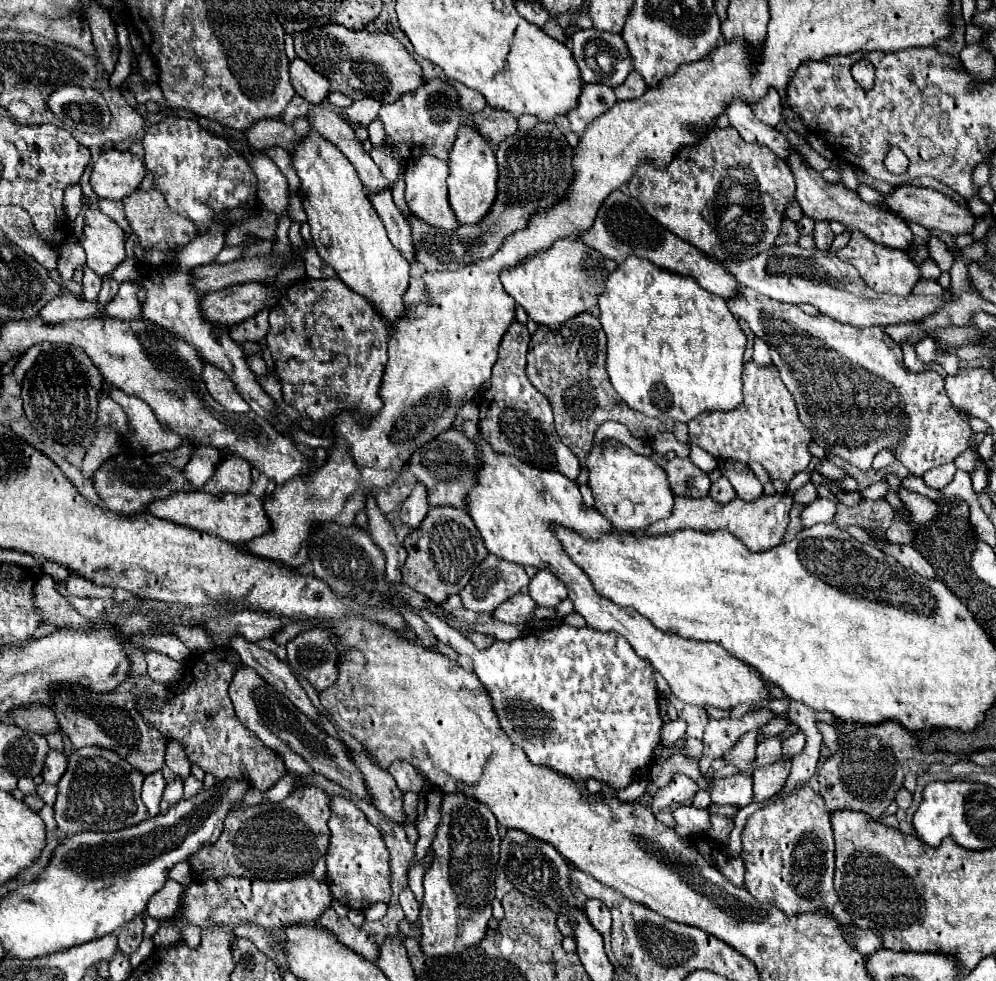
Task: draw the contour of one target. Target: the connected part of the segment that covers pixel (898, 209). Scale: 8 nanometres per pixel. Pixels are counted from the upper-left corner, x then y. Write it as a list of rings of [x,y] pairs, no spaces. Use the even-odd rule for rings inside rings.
[[[900,186],[900,188],[896,188],[892,194],[886,196],[886,206],[888,206],[894,214],[898,214],[898,216],[902,216],[902,218],[906,218],[906,220],[914,220],[914,222],[918,222],[918,224],[924,226],[924,228],[938,228],[938,230],[942,230],[942,232],[950,232],[952,236],[972,234],[974,224],[976,224],[974,214],[972,214],[966,206],[954,202],[950,196],[946,196],[946,194],[942,194],[940,190],[934,190],[934,188]]]

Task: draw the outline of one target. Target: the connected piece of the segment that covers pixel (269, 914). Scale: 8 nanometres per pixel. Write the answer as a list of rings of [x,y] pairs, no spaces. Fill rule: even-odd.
[[[312,876],[292,878],[292,880],[254,880],[254,878],[220,878],[220,880],[204,880],[192,882],[182,898],[182,912],[176,918],[174,926],[170,922],[162,922],[160,930],[152,936],[154,944],[174,944],[182,940],[180,924],[200,924],[202,928],[212,924],[238,926],[242,922],[258,924],[264,930],[282,930],[288,924],[300,922],[316,922],[324,910],[330,906],[332,894],[326,882],[318,882]]]

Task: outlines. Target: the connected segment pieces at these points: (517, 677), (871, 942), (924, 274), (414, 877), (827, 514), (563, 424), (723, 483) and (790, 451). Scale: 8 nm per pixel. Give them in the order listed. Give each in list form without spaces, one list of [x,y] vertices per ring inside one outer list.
[[[422,610],[422,616],[438,640],[452,646],[460,656],[470,656],[474,672],[492,700],[502,730],[524,750],[532,764],[552,768],[574,782],[586,782],[592,778],[612,790],[630,786],[636,774],[652,768],[664,724],[658,708],[654,668],[632,650],[624,636],[592,630],[588,626],[572,628],[568,624],[560,624],[546,630],[534,630],[534,634],[526,634],[510,642],[496,640],[492,646],[478,650],[470,638],[462,636],[428,610]]]
[[[852,928],[852,932],[846,932],[846,938],[850,940],[852,946],[856,946],[864,954],[872,954],[882,948],[882,936],[878,930],[860,930]]]
[[[927,258],[924,262],[919,264],[919,269],[921,277],[925,279],[938,279],[942,273],[931,258]]]
[[[428,852],[426,858],[420,860],[420,864],[416,864],[416,868],[412,868],[410,874],[408,874],[410,888],[412,888],[412,892],[416,894],[416,900],[418,900],[418,902],[422,902],[422,896],[424,896],[424,890],[422,890],[422,878],[424,878],[424,872],[426,872],[426,868],[428,868],[430,862],[432,862],[432,858],[430,858],[430,852]]]
[[[818,498],[818,500],[814,500],[812,504],[808,504],[804,508],[802,524],[804,524],[804,528],[808,528],[808,526],[820,524],[820,522],[832,522],[834,512],[836,512],[836,504],[832,500]]]
[[[590,312],[568,320],[558,332],[538,326],[528,348],[526,376],[540,392],[548,396],[554,408],[556,432],[562,444],[566,444],[580,462],[588,456],[598,426],[608,420],[624,424],[636,438],[642,440],[654,438],[658,432],[672,430],[672,422],[668,424],[658,418],[648,418],[642,412],[632,412],[632,408],[628,408],[628,404],[616,396],[616,390],[606,374],[606,334],[600,320]]]
[[[720,478],[720,480],[712,482],[708,494],[710,494],[710,498],[712,498],[714,502],[720,502],[720,504],[730,502],[732,498],[736,498],[736,492],[730,488],[730,484],[728,484],[726,478]]]
[[[756,362],[744,364],[744,402],[728,412],[704,412],[688,422],[690,444],[700,446],[718,460],[734,462],[760,462],[772,480],[790,482],[798,472],[806,470],[812,454],[808,452],[808,430],[796,416],[794,400],[780,382],[776,366],[758,366]]]

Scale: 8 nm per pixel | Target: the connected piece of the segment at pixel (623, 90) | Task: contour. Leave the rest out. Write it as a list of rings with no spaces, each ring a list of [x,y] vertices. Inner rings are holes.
[[[632,72],[628,76],[628,80],[624,80],[624,84],[616,86],[614,92],[616,92],[616,98],[618,100],[628,100],[628,98],[636,98],[636,96],[642,96],[646,92],[646,84],[642,80],[642,76],[638,72]]]

